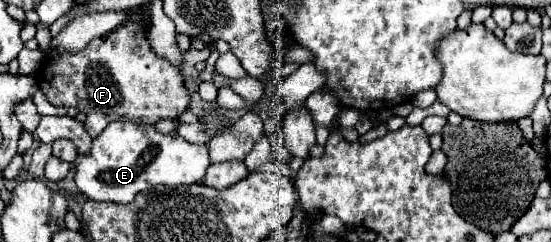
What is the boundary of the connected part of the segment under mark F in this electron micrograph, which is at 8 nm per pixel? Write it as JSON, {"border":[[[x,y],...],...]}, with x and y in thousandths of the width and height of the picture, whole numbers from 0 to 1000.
{"border":[[[236,83],[211,116],[211,132],[167,165],[142,223],[116,223],[105,248],[87,256],[76,281],[76,306],[80,314],[69,314],[69,355],[91,430],[152,463],[152,529],[167,570],[207,496],[258,512],[283,512],[301,488],[316,496],[345,421],[327,289],[276,215],[265,116],[254,83]]]}

